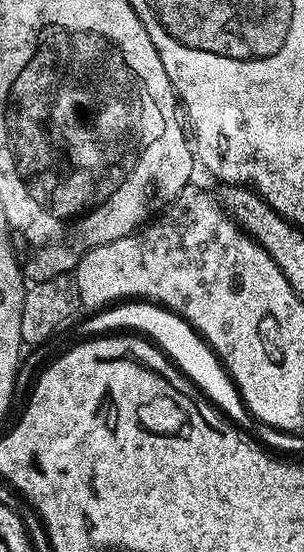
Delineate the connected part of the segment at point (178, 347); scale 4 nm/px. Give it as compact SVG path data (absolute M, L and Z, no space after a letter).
M118 302L105 310L99 311L87 322L87 333L114 334L119 330L133 330L138 334L145 334L157 347L161 348L175 364L178 365L183 376L235 425L242 426L248 420L246 405L242 396L234 386L221 360L214 354L214 349L182 319L181 316L153 303L153 302Z

